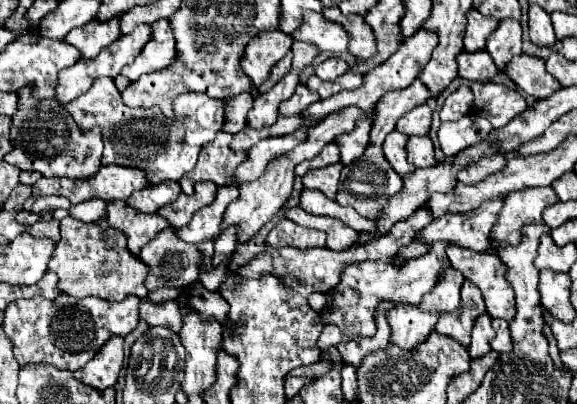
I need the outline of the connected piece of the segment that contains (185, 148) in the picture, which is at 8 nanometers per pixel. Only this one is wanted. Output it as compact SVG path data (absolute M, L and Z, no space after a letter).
M112 78L94 80L86 94L68 102L64 108L76 120L78 128L90 130L92 126L98 126L102 130L104 166L118 164L142 168L150 184L158 184L164 180L180 180L196 166L196 158L202 146L214 140L224 126L222 100L212 100L204 94L188 94L186 100L184 96L178 96L174 100L176 120L168 122L168 118L164 118L158 108L128 108L122 102L122 94Z

